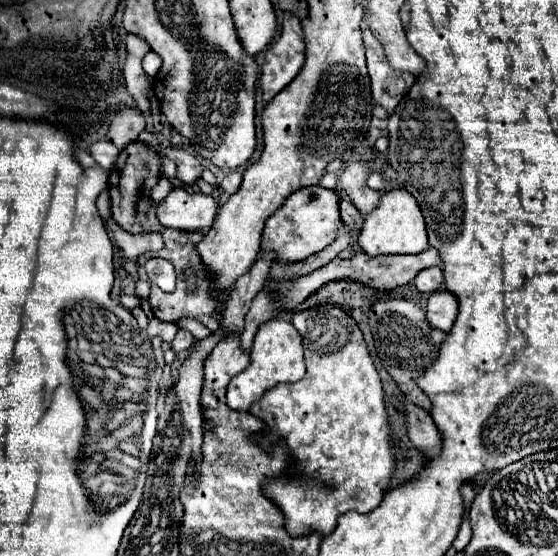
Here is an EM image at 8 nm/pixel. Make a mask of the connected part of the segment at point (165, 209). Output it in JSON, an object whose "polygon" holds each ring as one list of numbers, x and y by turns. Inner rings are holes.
{"polygon":[[176,187,156,207,156,217,168,229,204,231,214,223,216,211,218,205,210,195,188,193]]}

